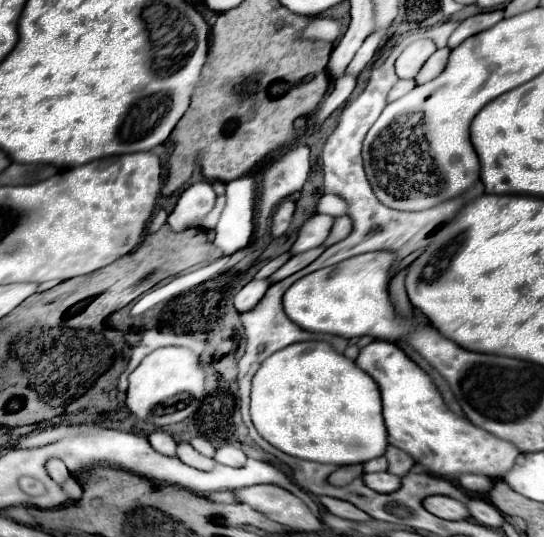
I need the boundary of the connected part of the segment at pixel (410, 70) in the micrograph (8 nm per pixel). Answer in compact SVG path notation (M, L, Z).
M419 39L415 43L411 43L397 59L395 63L395 69L397 69L397 75L401 79L413 79L419 69L423 67L423 63L437 51L437 47L433 45L433 41L429 39Z

